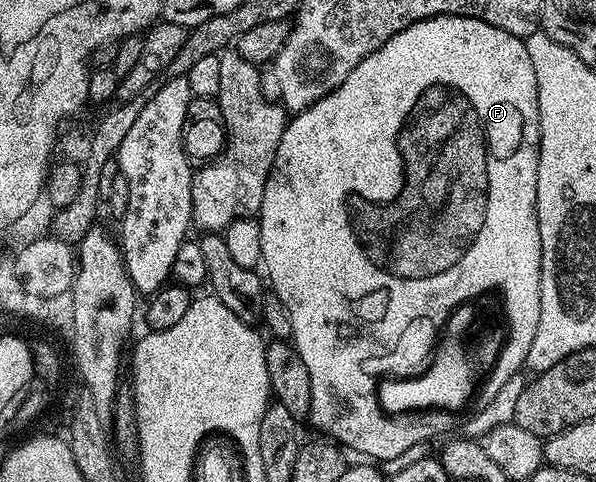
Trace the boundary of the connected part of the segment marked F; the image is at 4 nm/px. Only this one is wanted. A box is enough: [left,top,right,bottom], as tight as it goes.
[259,17,541,463]

